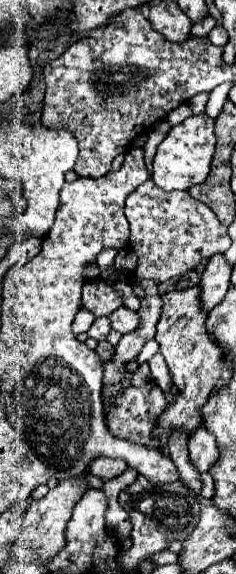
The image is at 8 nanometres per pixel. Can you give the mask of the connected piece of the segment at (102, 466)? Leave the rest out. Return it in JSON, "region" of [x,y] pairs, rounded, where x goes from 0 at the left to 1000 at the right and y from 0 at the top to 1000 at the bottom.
{"region":[[[415,798],[381,808],[381,826],[432,833],[432,836],[466,836],[508,829],[534,819],[534,805],[525,801],[483,801],[483,798]]]}

